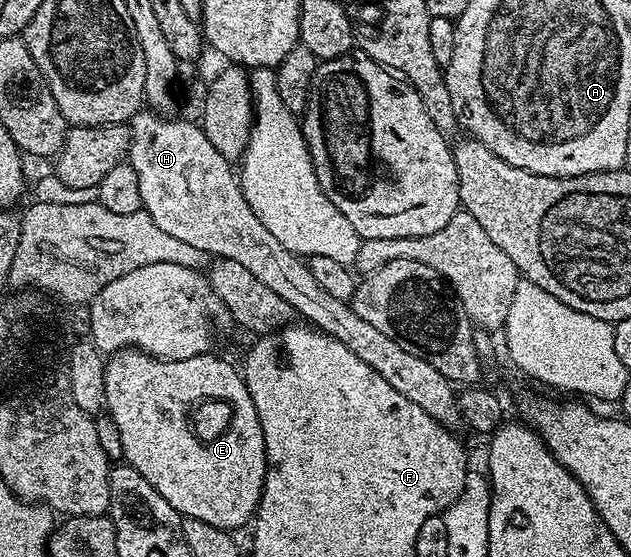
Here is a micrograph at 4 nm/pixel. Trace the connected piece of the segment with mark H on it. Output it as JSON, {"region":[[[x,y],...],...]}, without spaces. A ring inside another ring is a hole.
{"region":[[[143,109],[130,120],[130,149],[128,162],[140,177],[140,201],[142,210],[147,211],[164,229],[164,233],[200,249],[203,256],[237,261],[249,269],[255,277],[272,293],[284,297],[288,305],[299,316],[303,315],[307,324],[313,325],[325,335],[348,345],[364,365],[376,369],[396,393],[400,393],[408,403],[420,405],[428,417],[440,425],[454,429],[463,422],[458,408],[455,384],[440,373],[440,369],[428,365],[428,361],[407,353],[401,345],[396,345],[392,337],[384,337],[380,329],[368,325],[364,317],[356,317],[349,302],[332,297],[312,277],[307,260],[301,254],[289,251],[285,242],[273,230],[260,222],[260,217],[252,213],[252,205],[242,192],[239,176],[232,168],[231,160],[216,151],[211,141],[197,122],[185,123],[182,119],[163,117],[150,109]]]}

